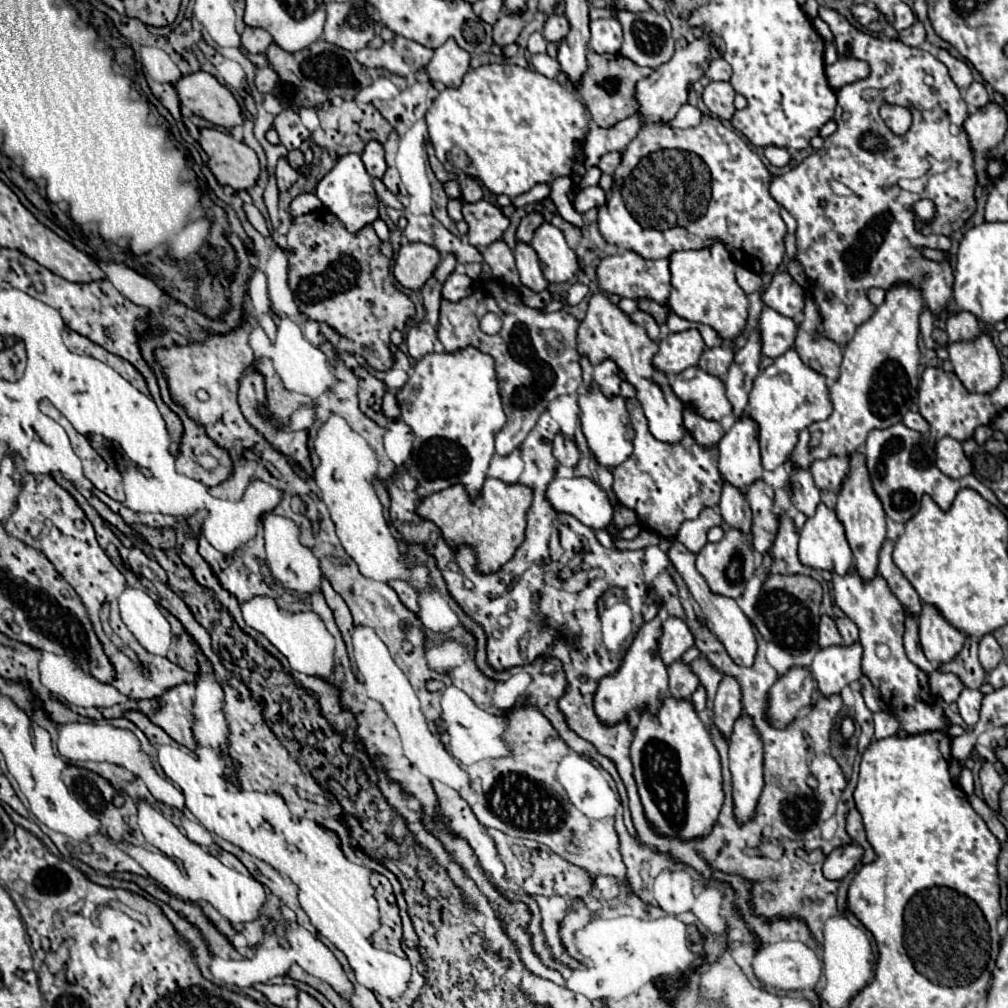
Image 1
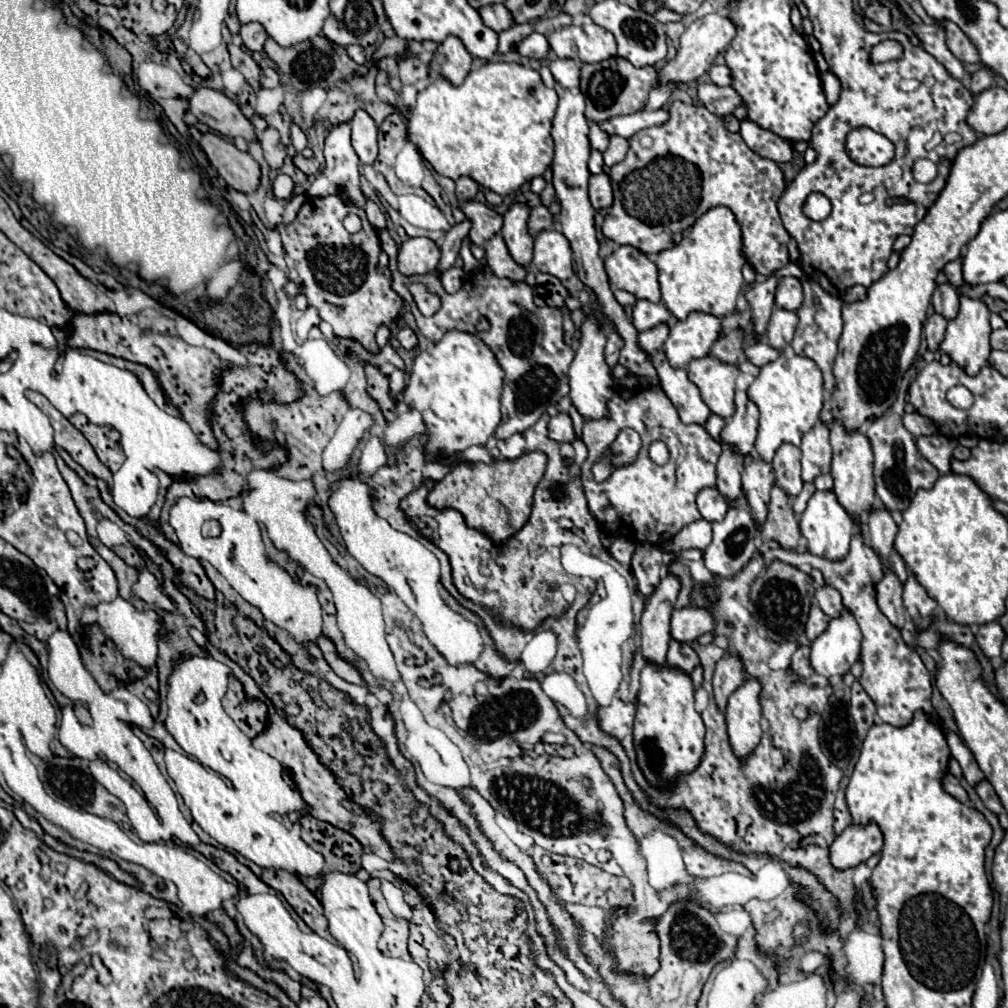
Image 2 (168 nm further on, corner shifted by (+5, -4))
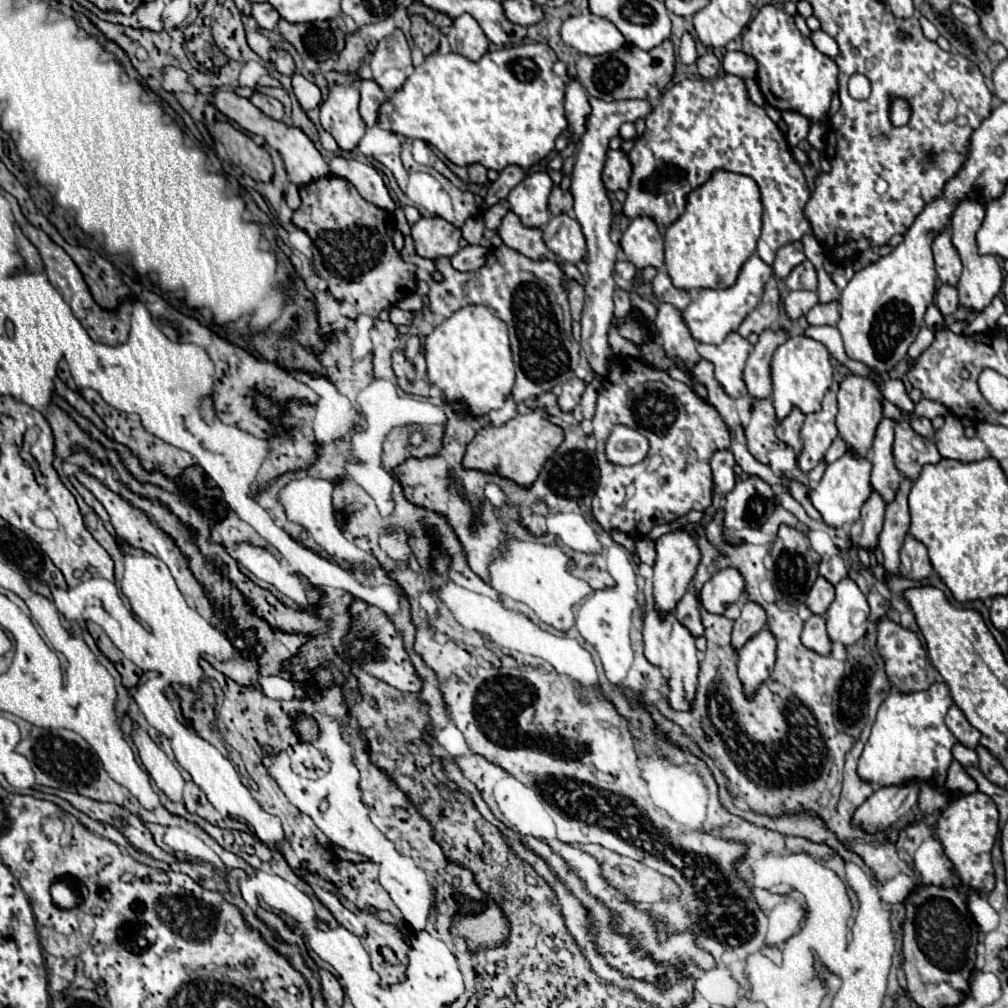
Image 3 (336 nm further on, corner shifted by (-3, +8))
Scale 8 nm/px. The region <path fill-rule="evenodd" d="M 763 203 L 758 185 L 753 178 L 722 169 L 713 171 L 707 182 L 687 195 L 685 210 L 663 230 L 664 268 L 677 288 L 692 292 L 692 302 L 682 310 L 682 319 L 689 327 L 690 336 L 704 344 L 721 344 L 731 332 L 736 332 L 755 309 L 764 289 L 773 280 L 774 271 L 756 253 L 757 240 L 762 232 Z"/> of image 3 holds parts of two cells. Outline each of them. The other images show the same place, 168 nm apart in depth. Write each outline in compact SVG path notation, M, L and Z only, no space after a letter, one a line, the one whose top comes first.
M722 169L713 171L707 182L687 195L685 210L663 230L664 268L677 288L694 292L698 288L728 288L737 281L741 266L756 253L757 240L762 232L763 203L753 178Z
M757 253L749 256L745 264L741 266L737 281L728 288L698 288L692 292L692 302L682 310L682 319L684 319L686 327L689 327L690 336L693 336L695 341L704 344L721 344L722 340L731 332L736 332L741 327L741 324L755 309L764 289L769 286L773 280L774 271L770 264L763 262Z

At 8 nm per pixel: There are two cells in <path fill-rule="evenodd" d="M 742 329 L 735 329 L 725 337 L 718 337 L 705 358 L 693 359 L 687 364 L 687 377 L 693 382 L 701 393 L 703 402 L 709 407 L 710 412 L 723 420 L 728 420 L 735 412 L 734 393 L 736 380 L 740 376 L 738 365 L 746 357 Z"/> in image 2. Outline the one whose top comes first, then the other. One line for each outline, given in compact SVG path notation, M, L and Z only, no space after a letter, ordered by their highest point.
M735 329L725 337L718 337L709 351L709 356L720 360L723 364L739 365L746 357L742 329Z
M708 355L691 360L686 371L687 377L699 389L710 412L725 421L733 416L736 380L740 376L738 365L723 364Z

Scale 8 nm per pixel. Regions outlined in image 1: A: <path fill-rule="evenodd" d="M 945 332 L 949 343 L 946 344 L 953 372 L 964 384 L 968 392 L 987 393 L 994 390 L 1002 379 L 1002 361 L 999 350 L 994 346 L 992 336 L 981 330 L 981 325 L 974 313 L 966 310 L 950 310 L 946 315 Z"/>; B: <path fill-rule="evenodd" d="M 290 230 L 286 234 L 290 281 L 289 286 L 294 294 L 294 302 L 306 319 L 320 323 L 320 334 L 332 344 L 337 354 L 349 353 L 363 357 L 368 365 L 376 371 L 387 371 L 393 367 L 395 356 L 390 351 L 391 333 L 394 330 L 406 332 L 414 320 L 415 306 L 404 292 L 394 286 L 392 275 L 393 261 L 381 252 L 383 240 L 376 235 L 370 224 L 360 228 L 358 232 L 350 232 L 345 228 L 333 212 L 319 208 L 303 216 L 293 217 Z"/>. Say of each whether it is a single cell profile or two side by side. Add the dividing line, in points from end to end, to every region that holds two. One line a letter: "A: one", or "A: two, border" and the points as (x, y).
A: two, border (981, 331), (972, 339), (957, 339), (950, 342)
B: one

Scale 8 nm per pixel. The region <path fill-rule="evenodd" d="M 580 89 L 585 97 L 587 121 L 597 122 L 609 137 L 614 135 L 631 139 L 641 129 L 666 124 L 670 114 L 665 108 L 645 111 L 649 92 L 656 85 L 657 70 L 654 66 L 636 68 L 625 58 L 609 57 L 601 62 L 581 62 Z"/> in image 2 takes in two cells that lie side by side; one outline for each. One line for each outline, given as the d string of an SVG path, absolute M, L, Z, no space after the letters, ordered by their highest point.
M609 57L601 62L581 62L580 89L585 97L587 121L602 123L616 116L628 116L644 109L649 92L656 85L657 70L654 66L636 68L625 58Z
M665 108L652 111L642 109L628 116L616 116L616 118L605 120L605 122L598 123L598 125L602 131L607 132L609 137L616 135L631 139L641 129L666 124L669 118L670 114Z

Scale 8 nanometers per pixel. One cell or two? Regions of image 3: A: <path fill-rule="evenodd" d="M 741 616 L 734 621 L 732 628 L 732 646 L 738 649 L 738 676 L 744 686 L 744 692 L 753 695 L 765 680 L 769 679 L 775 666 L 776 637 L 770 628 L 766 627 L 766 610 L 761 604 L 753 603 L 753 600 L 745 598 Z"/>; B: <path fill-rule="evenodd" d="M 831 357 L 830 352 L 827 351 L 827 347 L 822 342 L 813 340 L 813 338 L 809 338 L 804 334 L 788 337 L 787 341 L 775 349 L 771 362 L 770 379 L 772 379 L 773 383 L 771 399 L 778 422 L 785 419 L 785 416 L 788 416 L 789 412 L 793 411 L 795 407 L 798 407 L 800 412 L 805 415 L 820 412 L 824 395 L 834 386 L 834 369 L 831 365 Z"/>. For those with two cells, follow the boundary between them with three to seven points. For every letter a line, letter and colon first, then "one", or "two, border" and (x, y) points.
A: two, border (765, 627), (763, 626), (738, 649)
B: one

